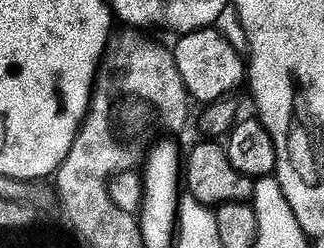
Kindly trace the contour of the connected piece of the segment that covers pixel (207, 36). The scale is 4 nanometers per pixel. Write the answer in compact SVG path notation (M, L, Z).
M218 28L199 29L196 32L182 34L173 47L175 62L181 72L188 94L203 105L222 100L237 90L247 79L247 63L240 50L233 47Z

